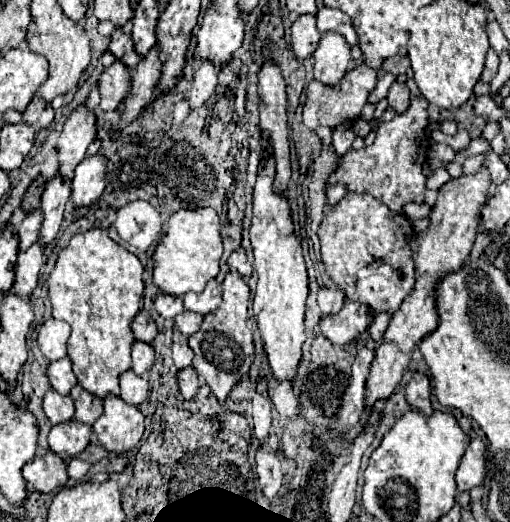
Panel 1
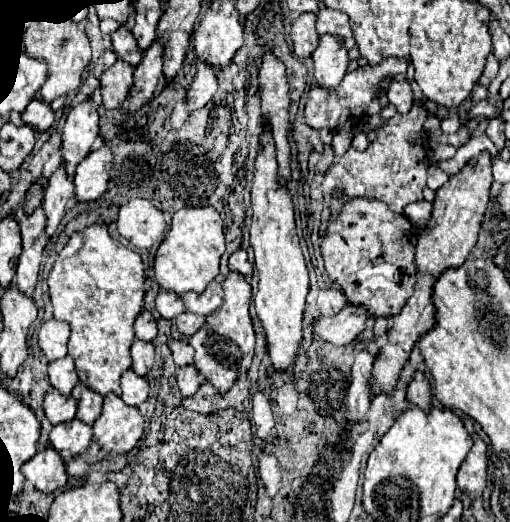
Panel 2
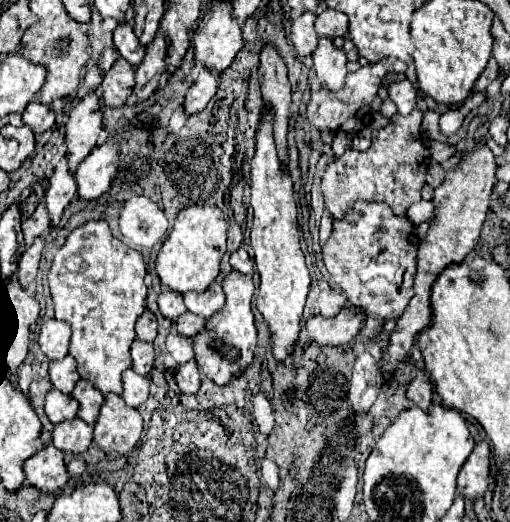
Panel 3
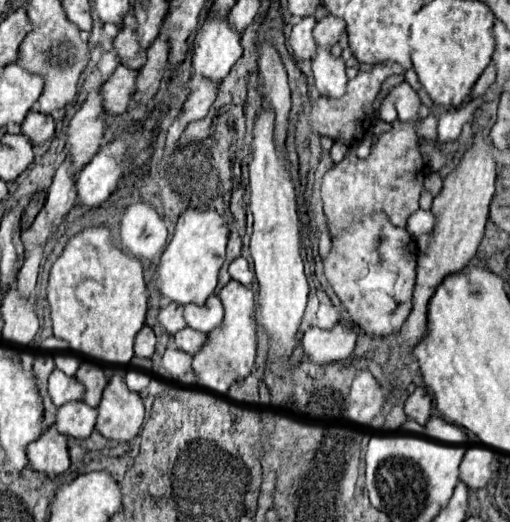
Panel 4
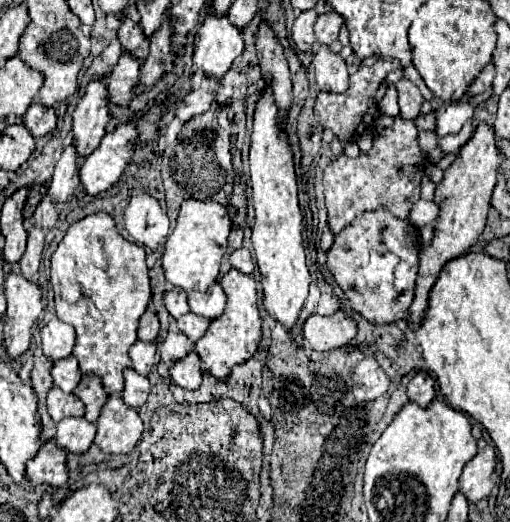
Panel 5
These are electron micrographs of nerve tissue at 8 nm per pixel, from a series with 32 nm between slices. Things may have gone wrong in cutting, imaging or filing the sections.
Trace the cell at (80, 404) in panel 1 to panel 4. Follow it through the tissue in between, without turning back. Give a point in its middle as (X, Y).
(96, 381)

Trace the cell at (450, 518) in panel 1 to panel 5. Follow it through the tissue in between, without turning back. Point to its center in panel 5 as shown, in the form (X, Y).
(412, 474)

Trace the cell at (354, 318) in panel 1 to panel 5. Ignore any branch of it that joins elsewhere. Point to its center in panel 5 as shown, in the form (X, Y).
(320, 333)

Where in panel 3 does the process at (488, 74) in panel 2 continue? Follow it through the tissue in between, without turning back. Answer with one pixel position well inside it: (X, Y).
(492, 70)

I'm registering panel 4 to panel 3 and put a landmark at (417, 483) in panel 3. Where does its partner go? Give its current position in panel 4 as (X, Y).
(419, 469)

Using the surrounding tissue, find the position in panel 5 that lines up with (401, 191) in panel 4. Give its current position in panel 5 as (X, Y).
(402, 183)

